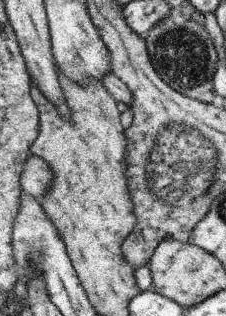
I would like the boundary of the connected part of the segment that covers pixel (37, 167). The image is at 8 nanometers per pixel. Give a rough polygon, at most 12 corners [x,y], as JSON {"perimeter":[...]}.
{"perimeter":[[32,155],[20,183],[24,193],[40,199],[52,185],[52,169]]}

